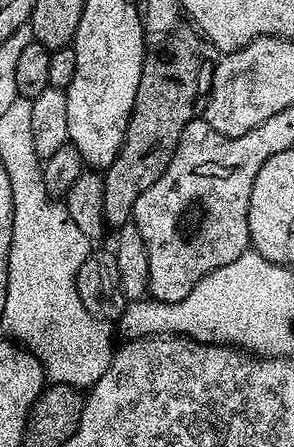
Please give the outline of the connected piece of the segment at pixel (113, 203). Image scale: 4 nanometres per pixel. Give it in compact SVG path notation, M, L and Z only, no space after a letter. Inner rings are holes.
M176 31L158 49L160 52L156 56L148 55L144 59L141 82L137 82L137 98L133 102L123 145L115 161L102 173L105 186L103 222L108 229L118 230L129 223L137 198L141 198L141 194L145 194L145 190L165 174L185 126L200 115L211 94L217 49L198 31L195 32Z

